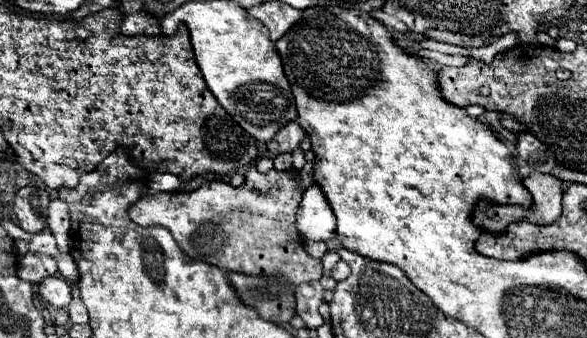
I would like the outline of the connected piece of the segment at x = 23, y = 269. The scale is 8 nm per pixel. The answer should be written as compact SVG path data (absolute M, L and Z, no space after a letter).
M27 253L17 267L17 277L29 281L29 283L39 283L41 279L55 275L57 273L57 263L49 256L40 256L38 253Z

